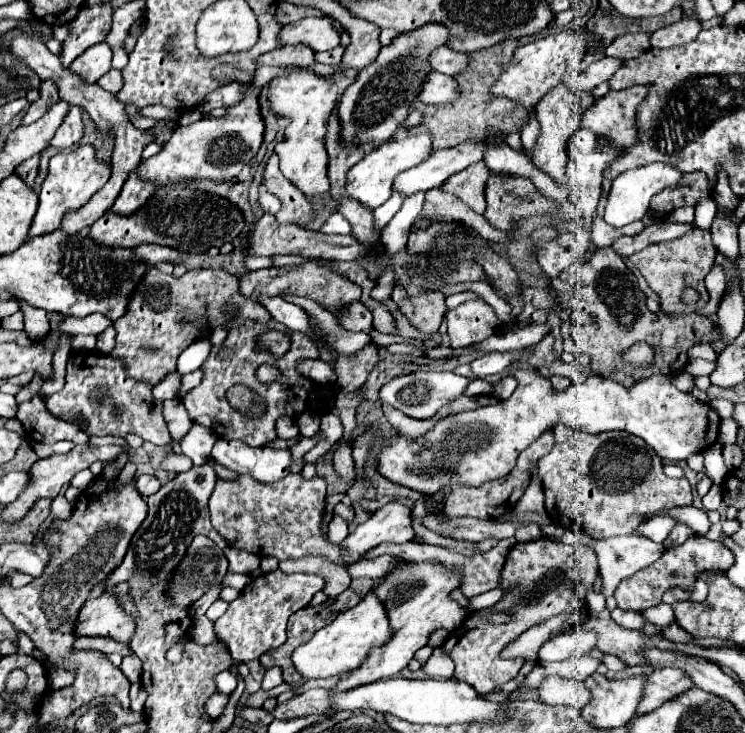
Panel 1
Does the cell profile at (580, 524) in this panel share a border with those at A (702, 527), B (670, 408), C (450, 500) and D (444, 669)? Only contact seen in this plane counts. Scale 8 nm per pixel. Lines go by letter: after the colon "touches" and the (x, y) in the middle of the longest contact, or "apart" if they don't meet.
A: touches (672, 508)
B: touches (611, 430)
C: touches (548, 451)
D: apart

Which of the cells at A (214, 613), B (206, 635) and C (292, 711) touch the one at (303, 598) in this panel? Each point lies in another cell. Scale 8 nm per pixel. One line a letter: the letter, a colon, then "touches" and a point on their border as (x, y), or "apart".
A: touches (221, 614)
B: touches (214, 631)
C: apart

